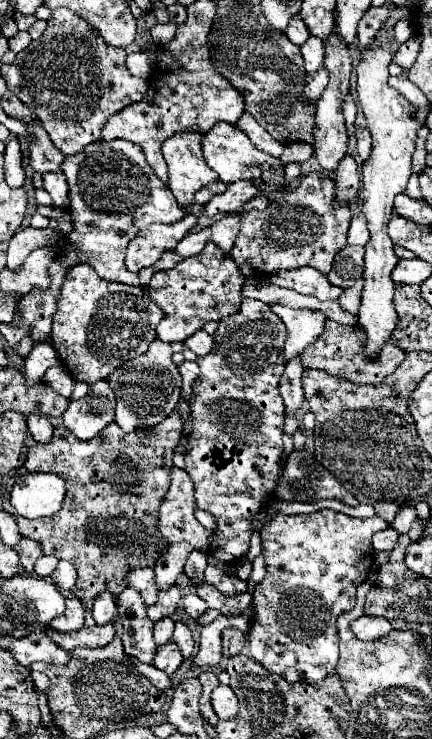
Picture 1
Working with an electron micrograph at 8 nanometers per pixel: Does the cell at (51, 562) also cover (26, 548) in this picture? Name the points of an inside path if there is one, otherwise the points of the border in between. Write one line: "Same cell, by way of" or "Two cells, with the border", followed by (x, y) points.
Two cells, with the border (34, 576), (35, 563), (44, 554)

